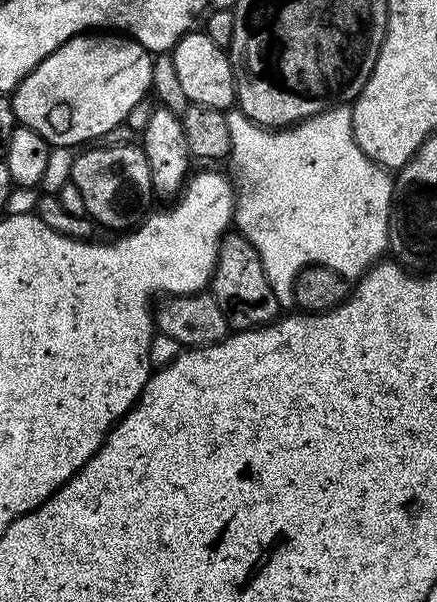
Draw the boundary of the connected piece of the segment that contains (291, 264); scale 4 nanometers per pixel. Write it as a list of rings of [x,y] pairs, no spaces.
[[[331,106],[324,112],[317,112],[306,120],[300,120],[293,126],[285,128],[264,128],[260,124],[254,124],[243,112],[235,111],[232,116],[232,139],[230,142],[229,155],[234,156],[234,176],[236,181],[236,203],[234,206],[233,227],[237,229],[243,238],[254,247],[256,254],[260,254],[260,262],[264,266],[264,274],[268,274],[268,286],[276,294],[279,305],[288,306],[294,304],[294,279],[298,277],[305,268],[317,266],[319,268],[330,268],[340,276],[354,282],[361,277],[363,272],[373,268],[378,256],[388,248],[388,237],[390,235],[390,210],[394,203],[394,180],[389,176],[387,169],[377,165],[373,160],[366,157],[360,150],[360,146],[354,137],[354,123],[352,122],[352,111],[346,106]]]

